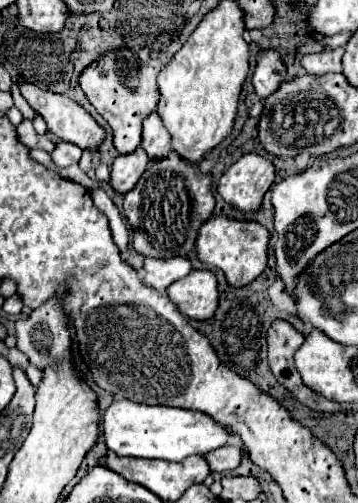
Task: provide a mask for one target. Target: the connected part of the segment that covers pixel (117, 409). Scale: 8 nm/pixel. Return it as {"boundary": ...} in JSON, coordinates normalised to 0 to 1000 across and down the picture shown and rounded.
{"boundary":[[[324,795],[302,807],[285,835],[291,835],[285,855],[291,855],[296,891],[330,907],[503,918],[520,907],[570,903],[587,895],[581,903],[570,903],[570,915],[581,918],[592,938],[637,938],[670,922],[676,895],[659,887],[626,887],[642,859],[564,819],[475,811],[475,807],[413,807],[413,803],[380,803],[363,795]]]}

